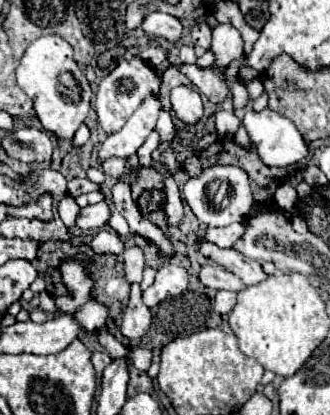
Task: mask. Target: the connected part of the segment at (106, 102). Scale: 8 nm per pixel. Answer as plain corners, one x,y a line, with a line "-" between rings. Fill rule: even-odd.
131,58
131,60
119,62
119,66
99,82
99,90
97,90
97,96
95,96
95,112
97,112
97,118
99,118
99,126
107,134
121,130
123,124
127,122
127,118
143,102
143,98
153,94
153,92
155,94
159,92
159,78
151,70
151,66
147,66
141,58

